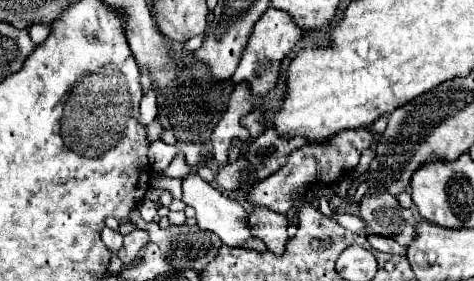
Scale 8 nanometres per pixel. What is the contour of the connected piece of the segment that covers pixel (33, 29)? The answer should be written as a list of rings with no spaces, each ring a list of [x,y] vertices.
[[[34,24],[30,27],[30,37],[34,41],[34,45],[40,45],[44,39],[48,39],[50,35],[50,26],[44,24]]]

